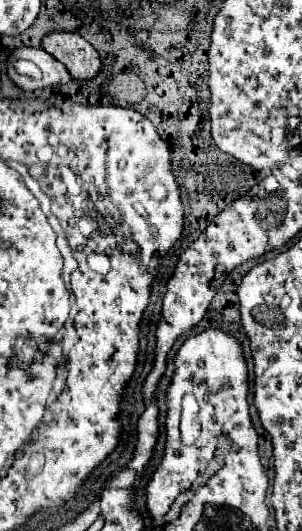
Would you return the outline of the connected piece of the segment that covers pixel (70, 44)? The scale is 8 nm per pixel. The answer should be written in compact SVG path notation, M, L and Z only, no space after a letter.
M50 31L42 39L42 49L62 61L74 79L92 79L100 71L98 51L78 33Z

